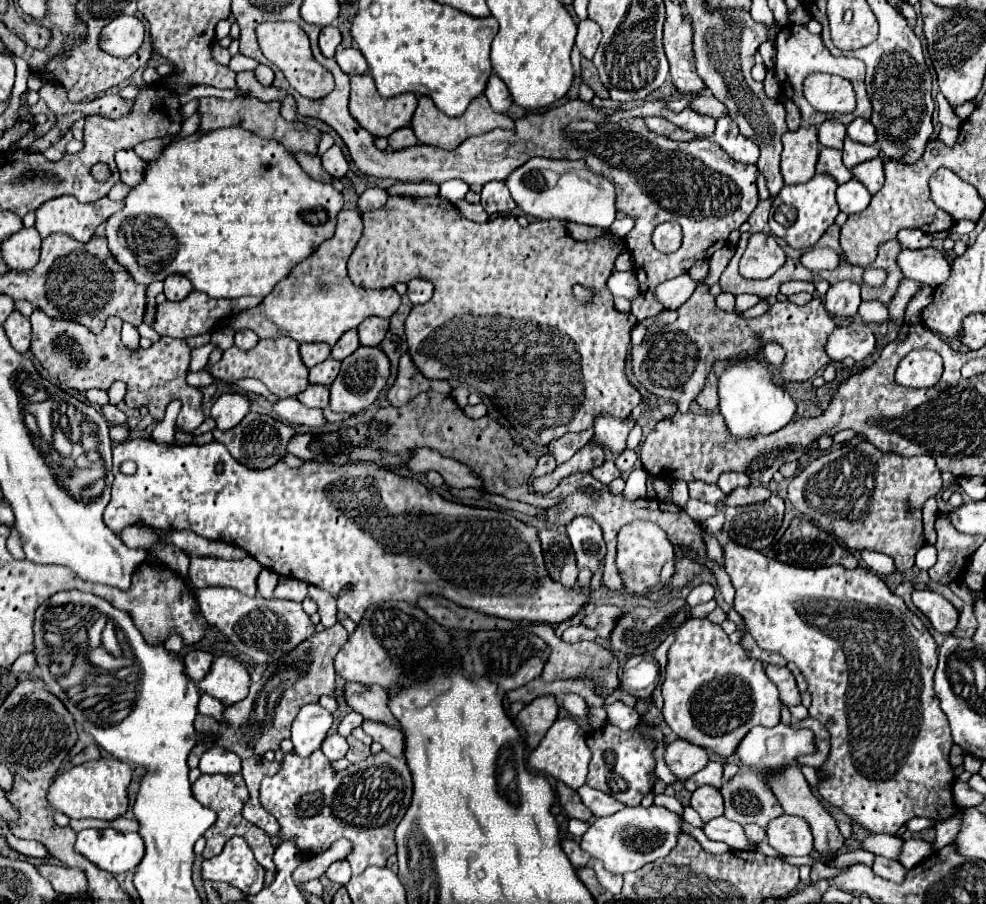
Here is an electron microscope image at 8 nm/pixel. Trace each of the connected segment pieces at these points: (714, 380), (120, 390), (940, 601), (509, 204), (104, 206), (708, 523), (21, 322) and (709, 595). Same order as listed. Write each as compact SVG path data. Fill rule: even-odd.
M714 371L708 375L706 385L702 389L702 393L696 397L696 403L702 407L702 411L712 413L718 409L718 377L714 375Z
M116 381L114 387L108 389L108 397L110 397L110 403L112 403L112 405L120 403L120 401L126 397L126 385L124 385L122 381Z
M924 589L924 591L914 591L912 601L928 617L928 621L932 623L936 631L946 633L946 635L954 631L958 623L958 611L942 595Z
M490 181L482 189L482 207L488 215L508 215L516 209L516 203L504 181Z
M56 197L36 211L36 229L46 239L52 233L70 235L76 241L88 241L96 227L116 213L116 203L102 197L96 203L80 203L76 197Z
M720 511L716 515L714 515L712 517L708 518L707 520L705 520L701 524L701 526L708 533L710 533L714 536L718 536L721 529L722 529L724 521L725 521L725 517L724 517L723 513Z
M12 311L12 315L4 323L4 329L12 347L18 353L26 353L30 349L30 321L24 315L20 315L18 311Z
M707 583L697 586L691 590L686 601L691 608L705 603L714 598L715 588Z

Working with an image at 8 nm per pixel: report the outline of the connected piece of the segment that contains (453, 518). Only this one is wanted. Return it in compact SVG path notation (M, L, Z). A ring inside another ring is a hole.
M144 437L118 443L112 453L114 453L114 485L112 485L112 499L104 509L104 523L116 535L120 535L122 529L126 529L128 525L134 525L134 523L142 523L142 525L158 529L158 531L170 531L170 529L172 531L184 531L186 529L186 531L194 531L196 535L206 537L210 541L222 541L222 543L240 547L248 555L252 555L258 563L262 563L266 569L270 569L278 575L284 575L284 577L294 577L294 579L300 579L304 583L316 585L316 587L328 591L330 595L338 595L350 583L354 589L352 589L352 593L338 597L338 611L346 613L354 623L358 623L362 619L366 607L370 607L374 603L404 601L404 603L418 607L418 599L422 595L438 595L438 597L444 597L448 601L454 601L462 607L474 609L474 611L484 613L484 615L494 615L494 617L502 617L502 619L510 619L510 621L524 621L524 623L548 623L548 625L556 625L556 623L570 619L588 601L588 589L584 589L582 593L578 593L576 587L572 591L566 591L566 587L562 587L560 583L552 583L548 579L548 573L544 573L544 559L542 559L542 549L540 549L536 527L522 523L520 519L516 519L514 515L510 515L502 509L470 507L470 505L462 505L456 501L448 501L442 495L438 495L436 491L424 487L420 481L400 477L394 471L380 467L376 463L352 461L352 463L344 463L344 465L334 465L328 461L322 461L322 463L320 461L304 461L302 467L292 469L286 463L278 461L274 467L268 467L268 469L248 469L246 465L240 465L228 453L228 449L218 441L212 441L206 445L196 445L196 443L192 443L192 445L162 445L162 443L156 443L154 439L144 439ZM128 459L136 463L134 475L124 475L120 471L120 463L128 461ZM218 461L224 463L222 475L218 475L214 471L214 465Z

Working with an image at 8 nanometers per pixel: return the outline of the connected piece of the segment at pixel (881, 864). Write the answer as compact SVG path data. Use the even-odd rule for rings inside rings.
M876 857L872 869L876 869L876 875L880 875L888 881L894 881L894 883L904 883L906 873L908 873L908 869L900 861L886 859L886 857Z

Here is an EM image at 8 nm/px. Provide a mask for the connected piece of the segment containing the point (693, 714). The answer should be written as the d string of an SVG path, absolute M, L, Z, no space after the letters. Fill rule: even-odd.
M688 619L678 631L676 641L668 651L668 663L662 683L664 697L664 721L666 725L680 737L694 745L712 749L720 757L734 755L740 739L748 733L748 729L756 725L774 727L780 721L782 701L778 697L776 685L764 673L760 661L754 661L746 655L740 643L732 643L720 625L710 623L708 619Z

